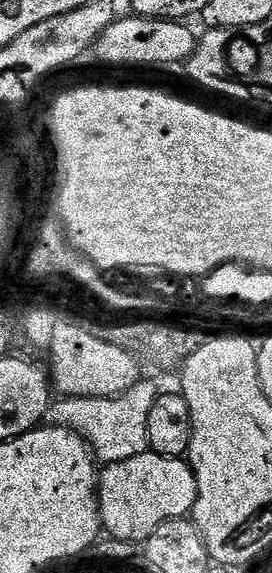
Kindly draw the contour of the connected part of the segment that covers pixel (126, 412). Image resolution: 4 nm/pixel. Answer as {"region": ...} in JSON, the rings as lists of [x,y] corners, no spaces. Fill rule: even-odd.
{"region":[[[141,378],[130,390],[110,398],[60,398],[49,407],[49,425],[70,428],[86,441],[97,461],[105,465],[117,464],[126,458],[149,451],[146,418],[154,406],[158,391],[150,379]]]}

